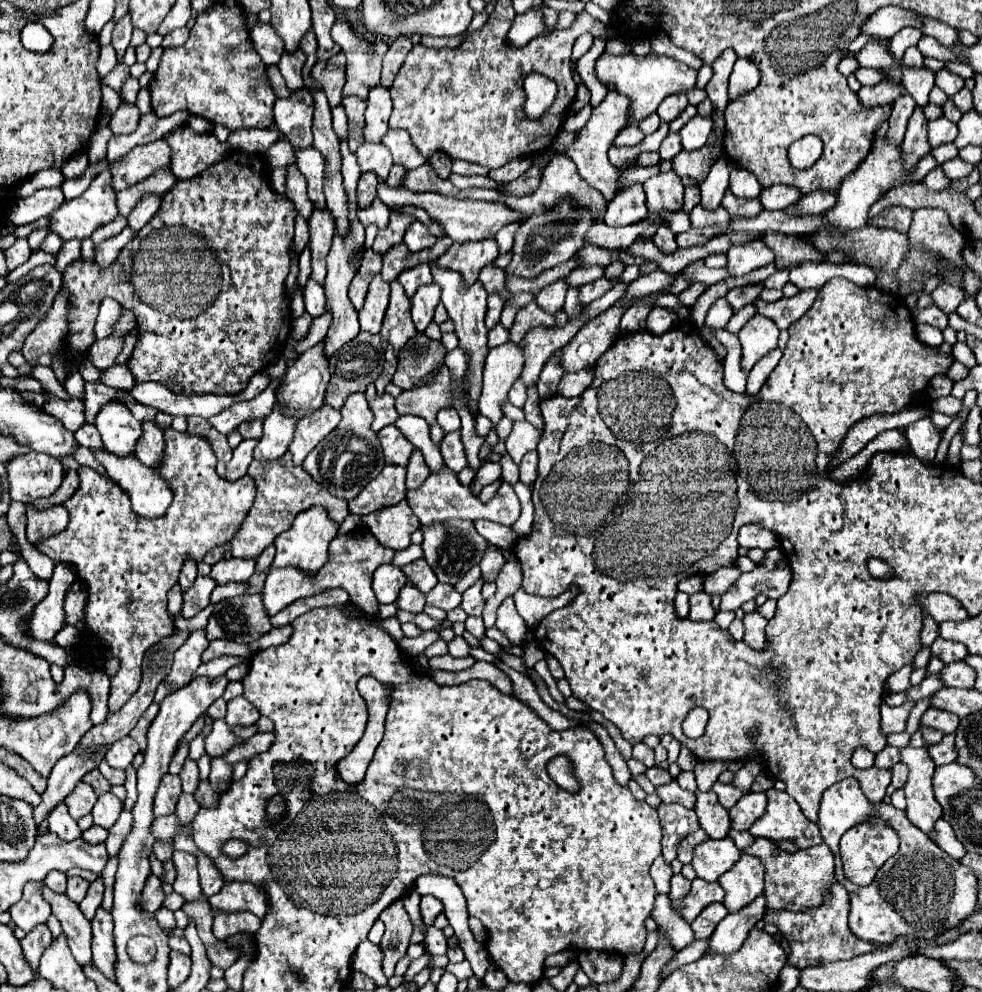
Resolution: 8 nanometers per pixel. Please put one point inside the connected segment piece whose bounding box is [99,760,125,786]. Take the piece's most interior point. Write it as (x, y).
(114, 776)

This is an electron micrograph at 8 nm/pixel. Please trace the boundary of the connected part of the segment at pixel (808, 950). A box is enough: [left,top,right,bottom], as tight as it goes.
[763,884,877,968]

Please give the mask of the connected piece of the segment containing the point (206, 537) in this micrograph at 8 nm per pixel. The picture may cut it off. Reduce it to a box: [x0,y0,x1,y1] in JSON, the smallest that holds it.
[35,428,257,712]

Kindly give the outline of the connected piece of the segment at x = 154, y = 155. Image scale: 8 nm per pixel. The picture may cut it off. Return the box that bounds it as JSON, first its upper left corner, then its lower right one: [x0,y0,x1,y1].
[111,140,171,190]

